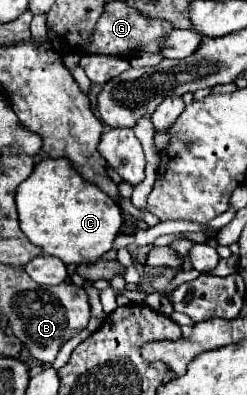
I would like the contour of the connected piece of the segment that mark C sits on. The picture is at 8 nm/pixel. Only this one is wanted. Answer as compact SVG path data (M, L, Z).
M64 157L58 159L42 159L32 175L18 185L16 191L16 209L18 209L18 223L22 233L30 239L30 243L42 247L46 255L60 257L64 263L94 263L106 251L110 251L114 237L122 225L120 207L94 183L80 177L80 173L72 167L72 163Z

